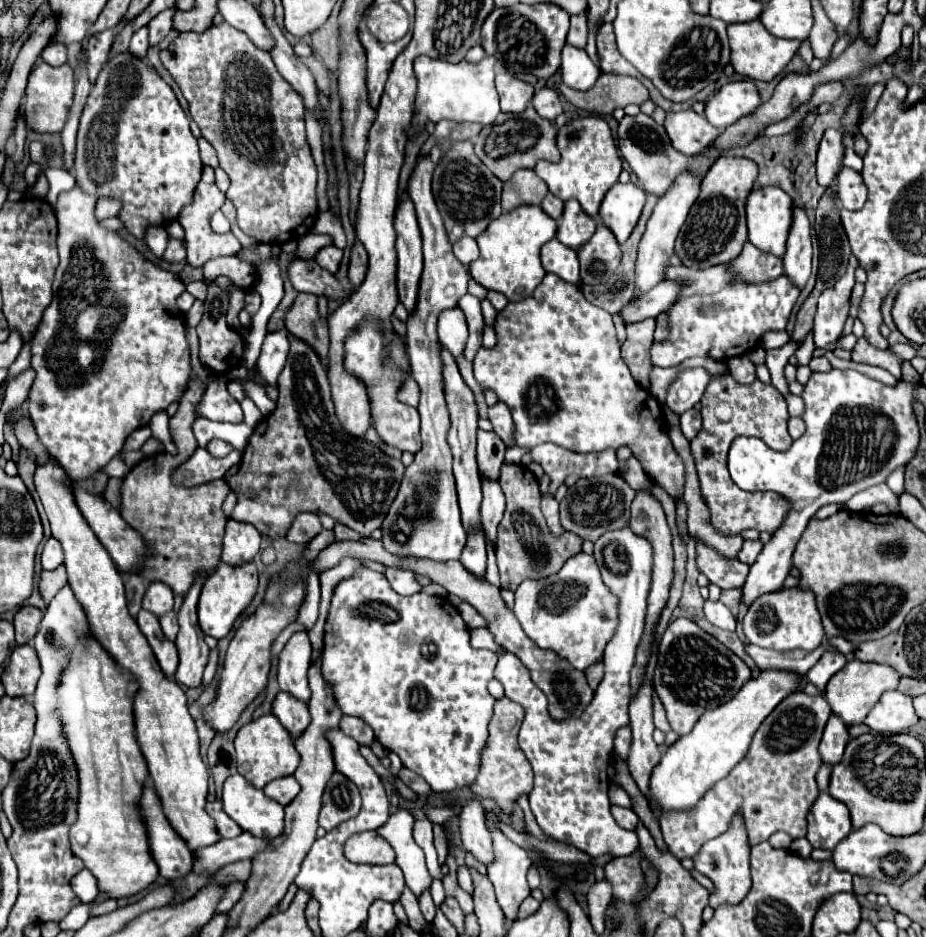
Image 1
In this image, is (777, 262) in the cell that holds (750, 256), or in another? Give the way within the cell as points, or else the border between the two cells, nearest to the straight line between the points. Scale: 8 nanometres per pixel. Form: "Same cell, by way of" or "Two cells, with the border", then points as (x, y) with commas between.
Same cell, by way of (760, 269), (776, 260)

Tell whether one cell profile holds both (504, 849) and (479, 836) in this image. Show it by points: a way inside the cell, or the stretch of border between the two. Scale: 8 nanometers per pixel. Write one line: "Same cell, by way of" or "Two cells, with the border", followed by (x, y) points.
Two cells, with the border (486, 813), (486, 824), (489, 828), (489, 831), (491, 831), (495, 856), (495, 860), (491, 863), (491, 865), (487, 867)

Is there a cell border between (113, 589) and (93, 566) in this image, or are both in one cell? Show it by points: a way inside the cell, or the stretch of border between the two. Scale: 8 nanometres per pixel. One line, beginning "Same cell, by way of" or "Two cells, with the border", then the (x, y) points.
Same cell, by way of (98, 581)

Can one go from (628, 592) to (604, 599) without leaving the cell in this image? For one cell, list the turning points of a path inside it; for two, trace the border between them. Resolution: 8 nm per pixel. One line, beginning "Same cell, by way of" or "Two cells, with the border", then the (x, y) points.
Two cells, with the border (594, 554), (599, 564), (603, 581), (614, 594), (618, 595), (619, 600), (618, 627), (616, 628), (615, 636), (606, 646), (604, 662)

